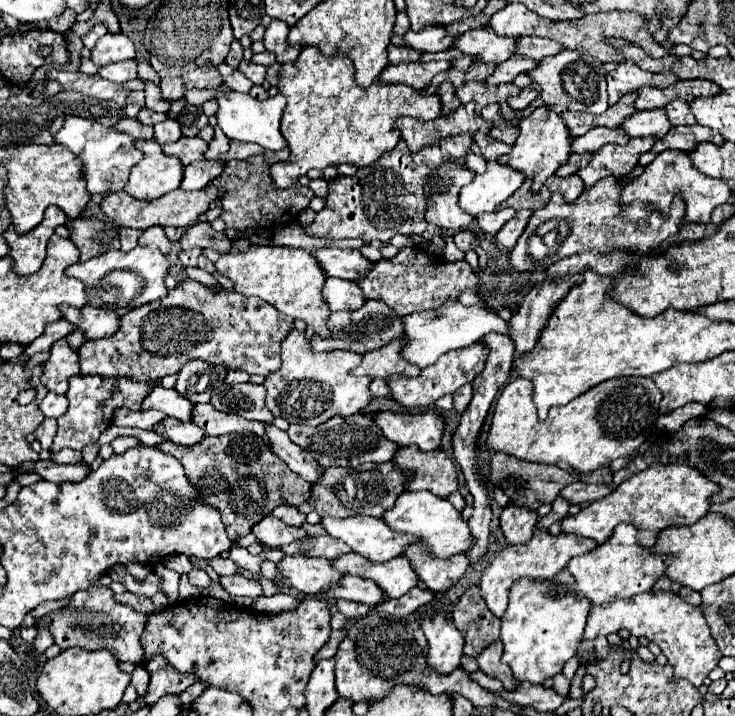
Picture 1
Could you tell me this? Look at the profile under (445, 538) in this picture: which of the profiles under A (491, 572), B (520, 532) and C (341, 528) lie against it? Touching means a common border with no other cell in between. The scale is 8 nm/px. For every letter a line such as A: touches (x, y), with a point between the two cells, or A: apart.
A: apart
B: apart
C: touches (395, 530)

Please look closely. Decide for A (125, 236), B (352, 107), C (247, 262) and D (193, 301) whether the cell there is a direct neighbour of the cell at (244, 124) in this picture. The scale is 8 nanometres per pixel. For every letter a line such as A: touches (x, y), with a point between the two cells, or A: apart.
A: apart
B: touches (281, 118)
C: apart
D: apart

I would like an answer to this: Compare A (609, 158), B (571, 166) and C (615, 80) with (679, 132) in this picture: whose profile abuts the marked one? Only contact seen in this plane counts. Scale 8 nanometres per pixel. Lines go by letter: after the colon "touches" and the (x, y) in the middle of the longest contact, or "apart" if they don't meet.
A: touches (645, 152)
B: apart
C: apart

